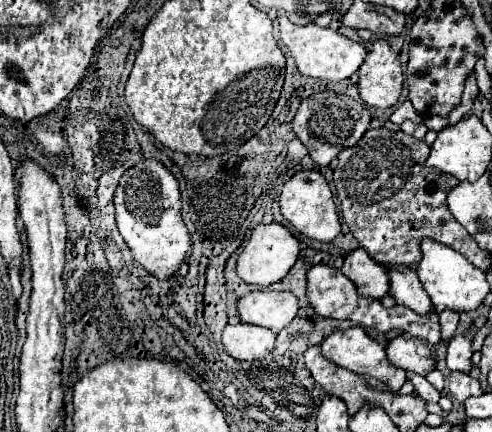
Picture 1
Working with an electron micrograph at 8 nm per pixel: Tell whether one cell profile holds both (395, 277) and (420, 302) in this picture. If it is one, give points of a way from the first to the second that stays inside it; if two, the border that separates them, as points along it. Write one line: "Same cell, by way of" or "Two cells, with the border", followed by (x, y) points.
Same cell, by way of (406, 293)

